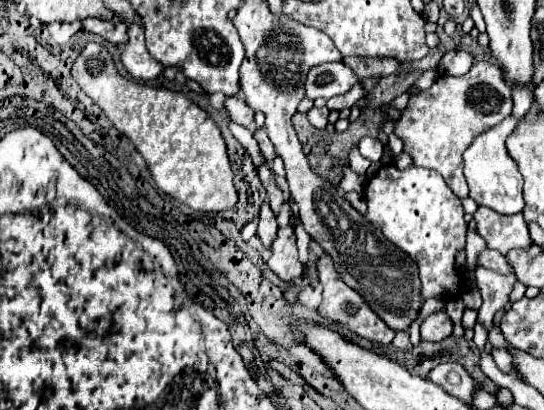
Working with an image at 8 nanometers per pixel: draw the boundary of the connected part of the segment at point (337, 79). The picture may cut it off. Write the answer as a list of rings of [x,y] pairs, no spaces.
[[[321,63],[309,69],[305,79],[305,95],[307,99],[331,99],[335,95],[343,95],[351,85],[357,83],[355,73],[343,63]]]

